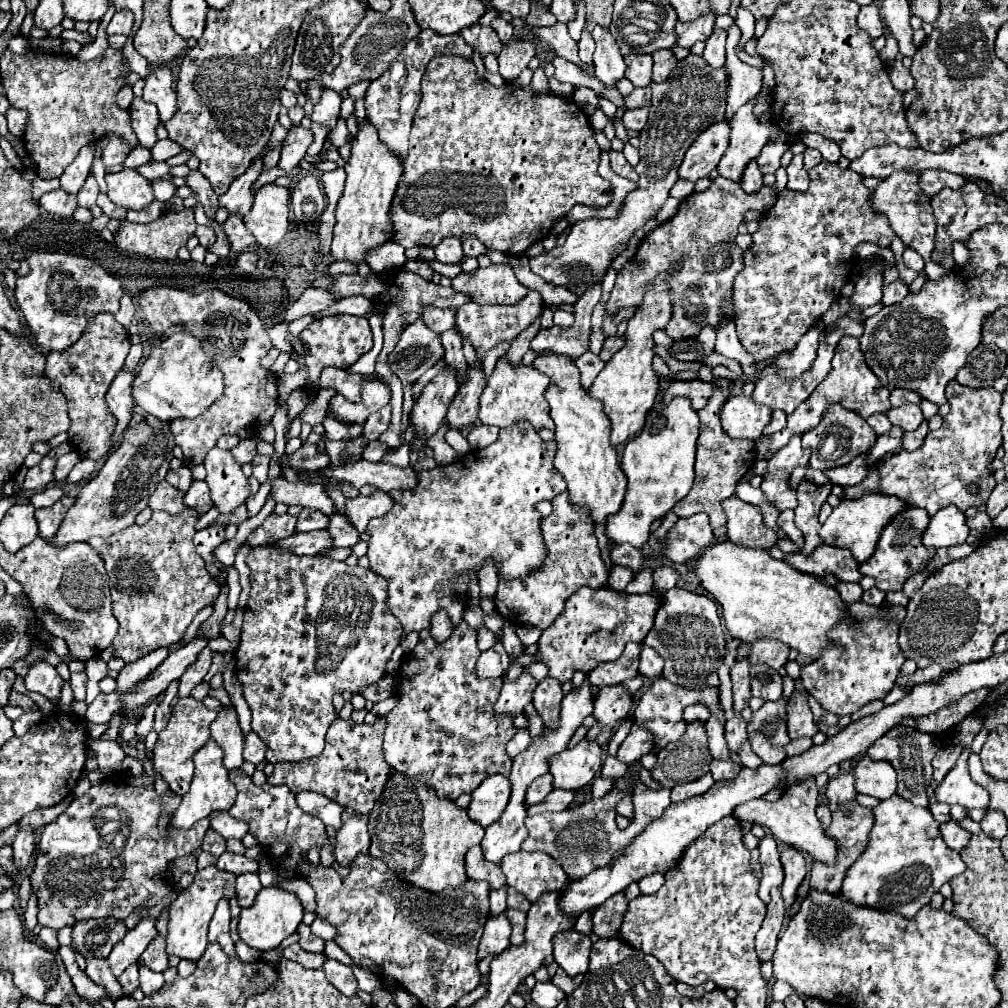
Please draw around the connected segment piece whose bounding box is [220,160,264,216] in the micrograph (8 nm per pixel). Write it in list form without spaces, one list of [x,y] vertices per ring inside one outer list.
[[[262,160],[252,162],[250,168],[230,184],[228,192],[220,196],[220,204],[226,206],[228,212],[238,212],[242,216],[248,214],[250,208],[252,208],[252,200],[254,200],[252,186],[258,180],[258,176],[262,174],[262,170],[264,170],[264,162]]]

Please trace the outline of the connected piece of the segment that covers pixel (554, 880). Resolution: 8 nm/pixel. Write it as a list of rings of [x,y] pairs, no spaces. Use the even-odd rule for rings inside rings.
[[[518,850],[504,856],[500,868],[508,878],[508,886],[516,888],[530,902],[536,902],[544,892],[564,888],[568,882],[562,866],[544,852]]]

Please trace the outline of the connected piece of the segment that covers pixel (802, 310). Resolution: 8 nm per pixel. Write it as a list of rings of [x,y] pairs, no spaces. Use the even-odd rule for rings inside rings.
[[[820,162],[808,174],[808,192],[780,192],[774,206],[760,218],[760,228],[752,234],[754,242],[744,252],[744,270],[734,280],[734,304],[738,310],[736,330],[744,350],[756,360],[772,360],[778,352],[794,348],[808,328],[822,318],[830,304],[840,296],[842,286],[850,280],[854,248],[860,242],[874,242],[886,248],[896,236],[886,218],[880,216],[880,212],[876,214],[870,206],[874,190],[868,190],[862,184],[862,176],[828,162]]]

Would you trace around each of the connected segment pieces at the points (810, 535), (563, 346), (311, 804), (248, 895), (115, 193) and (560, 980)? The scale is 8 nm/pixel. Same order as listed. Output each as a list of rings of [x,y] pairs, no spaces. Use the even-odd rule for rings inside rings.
[[[810,486],[798,488],[798,508],[794,512],[796,512],[796,526],[804,534],[804,548],[802,548],[802,552],[806,556],[810,556],[816,550],[816,546],[822,544],[822,538],[818,536],[818,530],[820,530],[818,510],[826,502],[824,498],[828,494],[830,494],[828,490],[826,490],[826,494],[822,494],[820,490],[810,488]]]
[[[600,284],[590,286],[586,294],[574,304],[576,308],[576,320],[570,328],[560,328],[552,326],[550,330],[540,330],[531,341],[530,347],[537,353],[550,350],[554,354],[566,354],[572,358],[582,356],[590,348],[590,334],[592,334],[592,324],[590,324],[590,314],[596,302],[602,296]]]
[[[300,792],[300,794],[296,796],[296,802],[298,802],[298,806],[300,806],[304,812],[320,818],[326,826],[340,828],[340,824],[342,824],[342,822],[340,822],[340,814],[342,814],[344,806],[336,804],[334,800],[328,800],[326,796],[316,794],[316,792]]]
[[[240,874],[236,878],[236,894],[238,894],[240,906],[242,908],[252,906],[260,888],[262,888],[262,884],[260,884],[260,878],[256,874]]]
[[[120,170],[116,174],[106,174],[108,198],[126,210],[142,210],[154,200],[152,186],[136,170]]]
[[[558,968],[558,972],[554,974],[552,982],[554,982],[560,990],[564,990],[566,994],[570,994],[570,992],[572,992],[580,982],[582,982],[582,976],[568,976],[562,968]]]

